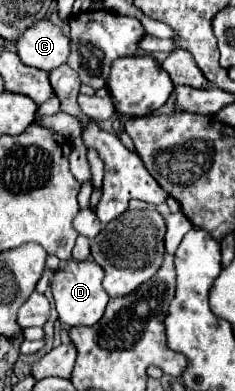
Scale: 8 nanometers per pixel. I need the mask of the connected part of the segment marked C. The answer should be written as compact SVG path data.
M41 20L19 36L17 54L25 66L51 72L67 62L69 38L53 22Z

